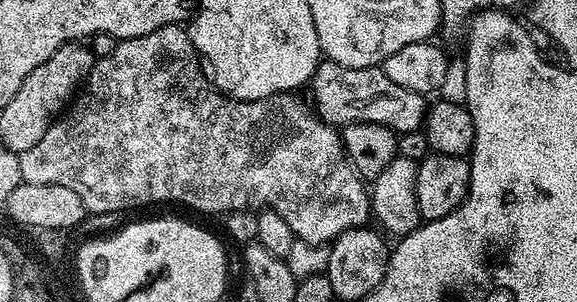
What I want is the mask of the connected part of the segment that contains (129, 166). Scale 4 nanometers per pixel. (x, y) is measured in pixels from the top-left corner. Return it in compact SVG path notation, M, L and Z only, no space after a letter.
M168 22L160 30L152 30L152 34L141 36L140 38L128 38L127 40L119 40L115 43L112 54L107 56L99 56L94 61L94 68L90 75L86 77L81 85L80 91L75 95L72 103L67 107L66 111L55 120L54 125L48 130L48 134L44 134L44 138L40 138L40 142L36 142L36 146L32 146L32 150L24 150L20 153L18 161L20 162L20 174L23 181L36 186L65 186L67 190L74 191L80 198L80 202L84 202L87 213L94 212L122 212L125 208L142 208L145 204L166 204L171 200L174 204L183 204L186 208L195 208L198 212L219 212L225 214L227 212L248 212L251 210L262 210L271 208L276 210L276 214L280 214L280 218L284 218L284 222L288 222L288 226L292 226L295 237L304 242L312 242L313 244L329 245L340 234L344 234L344 230L352 230L353 228L363 227L371 219L372 209L370 207L370 194L367 185L354 167L350 165L350 161L346 159L346 152L342 149L342 138L339 129L335 125L327 124L321 120L309 107L306 108L297 100L297 95L279 94L277 96L269 96L266 100L231 100L229 96L218 91L210 79L202 73L202 64L198 60L198 52L192 46L189 31L185 27L177 28L174 22Z

